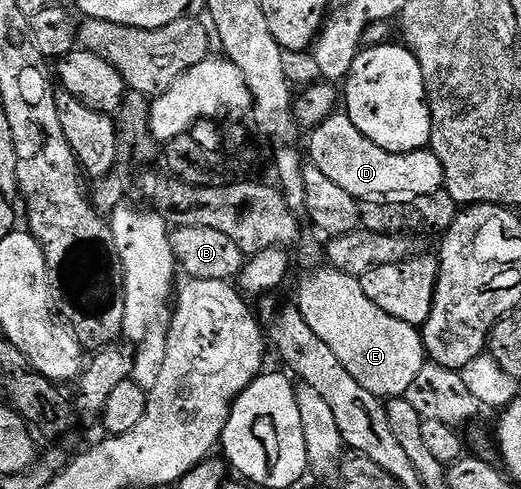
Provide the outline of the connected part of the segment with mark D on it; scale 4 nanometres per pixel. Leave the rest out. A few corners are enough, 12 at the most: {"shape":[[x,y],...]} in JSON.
{"shape":[[344,113],[309,135],[309,162],[354,199],[443,190],[433,151],[372,145]]}

